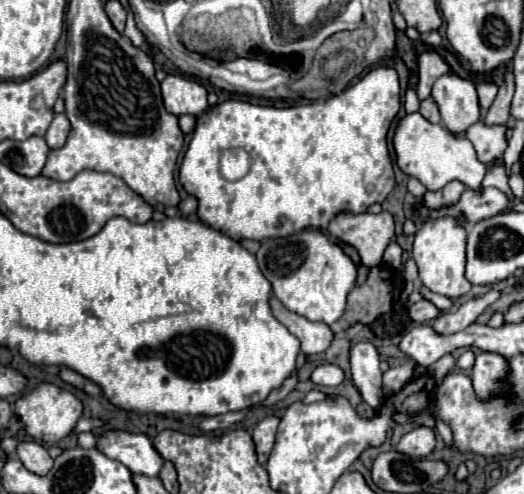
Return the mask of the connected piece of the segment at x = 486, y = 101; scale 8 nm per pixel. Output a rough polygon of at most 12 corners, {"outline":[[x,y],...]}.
{"outline":[[491,81],[477,83],[483,113],[491,107],[497,85]]}

